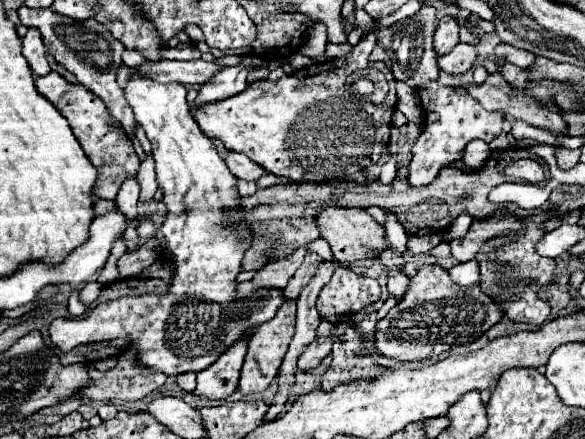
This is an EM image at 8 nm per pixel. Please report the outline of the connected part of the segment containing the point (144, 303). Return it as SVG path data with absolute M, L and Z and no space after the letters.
M131 73L125 87L135 121L151 141L157 181L163 189L163 203L167 205L167 217L157 231L157 239L175 263L171 285L163 295L127 295L99 303L87 317L55 319L49 325L49 337L65 353L77 345L127 337L141 367L161 371L167 377L189 371L199 373L213 365L219 353L227 351L235 341L251 337L261 323L273 319L285 301L281 289L237 299L237 275L241 273L243 255L251 247L253 231L241 215L237 177L197 127L185 95L187 89L181 83L163 85L143 79L137 73Z

